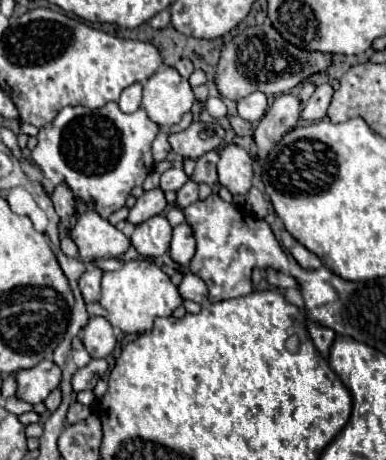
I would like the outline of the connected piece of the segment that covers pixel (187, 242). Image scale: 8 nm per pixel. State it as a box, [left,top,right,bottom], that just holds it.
[169,224,195,266]

